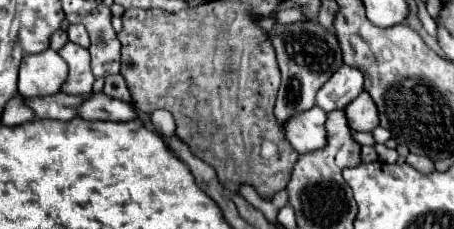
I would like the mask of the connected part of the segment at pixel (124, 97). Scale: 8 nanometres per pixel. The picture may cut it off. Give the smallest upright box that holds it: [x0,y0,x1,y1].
[104,75,132,101]

